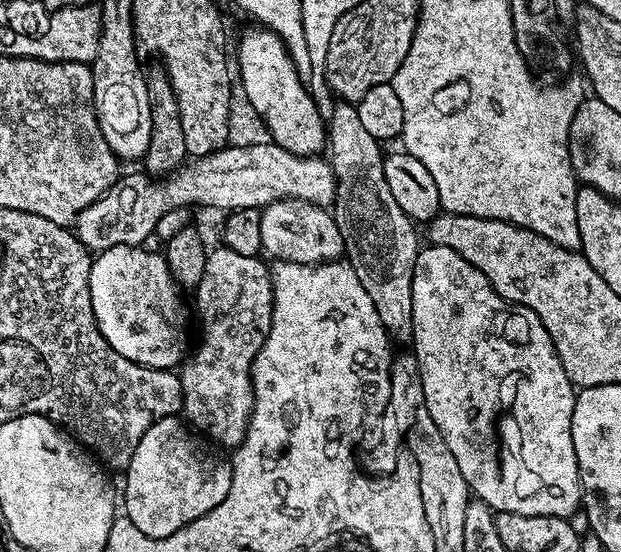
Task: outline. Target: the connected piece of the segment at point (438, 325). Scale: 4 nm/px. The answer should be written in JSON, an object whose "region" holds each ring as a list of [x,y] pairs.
{"region":[[[424,245],[417,250],[416,260],[414,261],[414,277],[412,278],[412,341],[410,347],[418,361],[418,369],[422,373],[422,393],[426,393],[426,409],[430,409],[430,417],[434,417],[434,425],[438,425],[438,429],[442,433],[446,445],[450,445],[450,453],[454,453],[454,461],[458,461],[458,469],[462,469],[462,477],[468,483],[469,492],[471,492],[475,498],[488,504],[493,512],[509,511],[510,513],[518,513],[519,515],[549,515],[550,517],[558,517],[559,519],[568,519],[569,515],[576,508],[579,508],[582,503],[581,470],[576,460],[574,441],[572,440],[572,414],[574,413],[574,405],[576,404],[578,394],[577,388],[570,381],[570,377],[566,377],[566,369],[562,369],[562,361],[550,341],[550,333],[546,333],[546,325],[542,325],[538,313],[534,313],[528,307],[523,307],[521,303],[512,303],[509,299],[502,298],[498,292],[492,295],[492,292],[495,291],[494,285],[490,285],[490,281],[484,283],[486,278],[487,277],[480,279],[480,271],[478,268],[474,265],[470,265],[470,261],[466,261],[454,249]]]}

